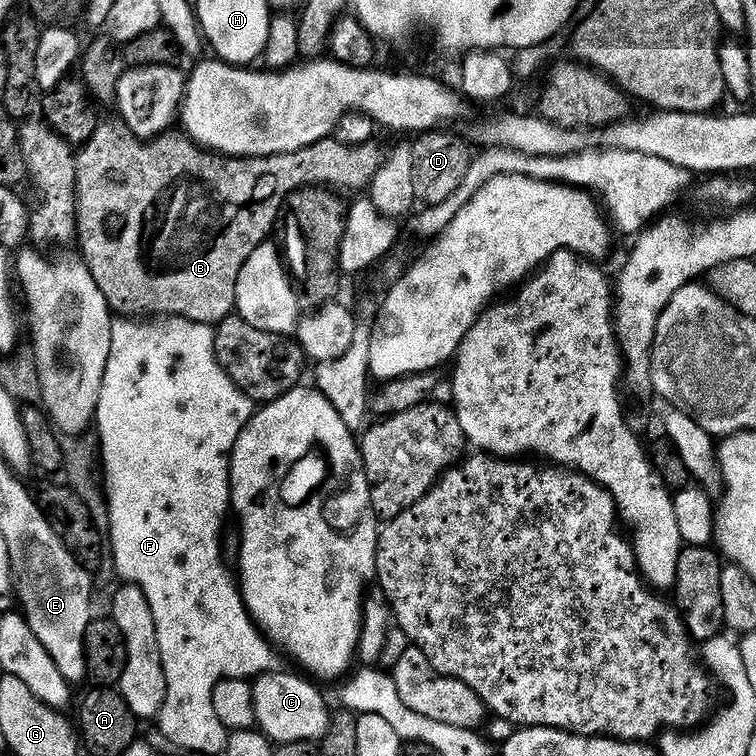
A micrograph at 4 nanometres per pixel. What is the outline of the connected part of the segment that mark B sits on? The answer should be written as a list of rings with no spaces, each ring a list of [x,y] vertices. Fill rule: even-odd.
[[[119,118],[101,119],[96,125],[94,134],[90,134],[88,141],[79,145],[75,153],[76,228],[81,248],[79,251],[88,264],[94,282],[98,282],[98,290],[102,290],[102,294],[108,299],[109,308],[117,313],[131,314],[136,318],[185,316],[188,320],[215,325],[235,309],[234,282],[238,282],[238,270],[242,270],[242,262],[250,258],[250,250],[254,250],[256,244],[261,244],[273,235],[272,227],[275,224],[277,227],[278,217],[291,192],[296,188],[303,188],[306,184],[323,184],[333,190],[343,190],[345,193],[352,192],[355,188],[367,189],[382,161],[382,150],[380,152],[375,142],[376,140],[371,138],[363,144],[343,144],[331,134],[312,145],[302,146],[301,149],[290,150],[286,153],[272,153],[269,156],[231,156],[213,151],[211,148],[201,147],[180,130],[165,130],[158,136],[141,138],[128,131],[127,125]]]

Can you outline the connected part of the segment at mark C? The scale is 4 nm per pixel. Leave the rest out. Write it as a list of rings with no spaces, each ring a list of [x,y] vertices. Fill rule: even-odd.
[[[264,672],[251,681],[258,728],[276,744],[297,738],[316,742],[328,729],[330,708],[324,705],[323,694],[307,680],[307,675],[296,672]]]

